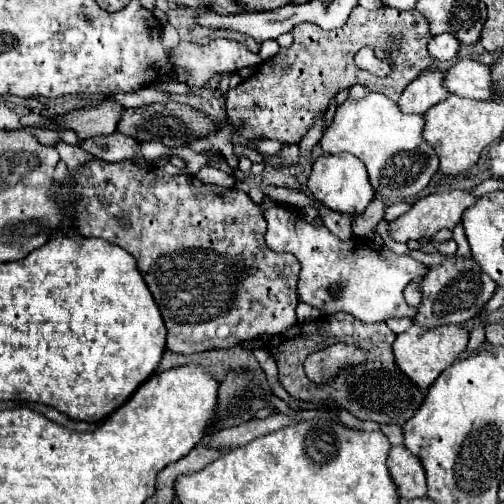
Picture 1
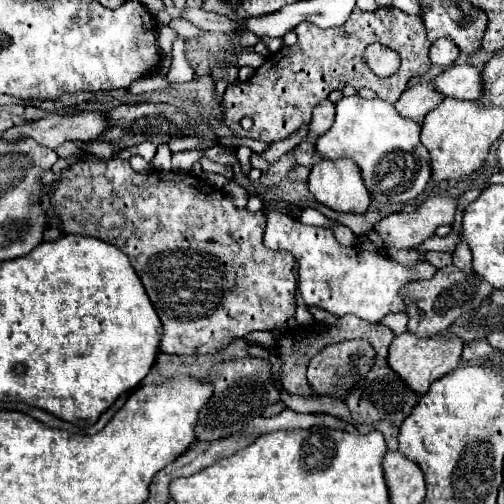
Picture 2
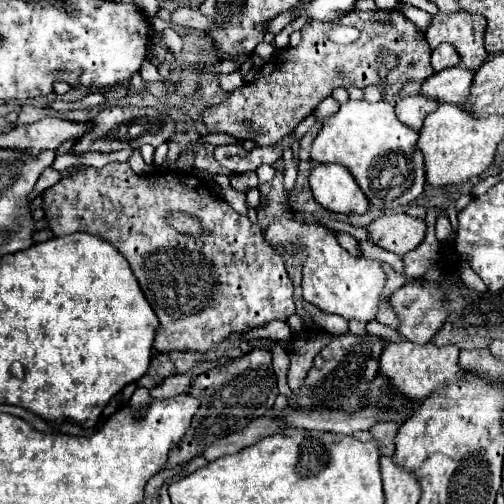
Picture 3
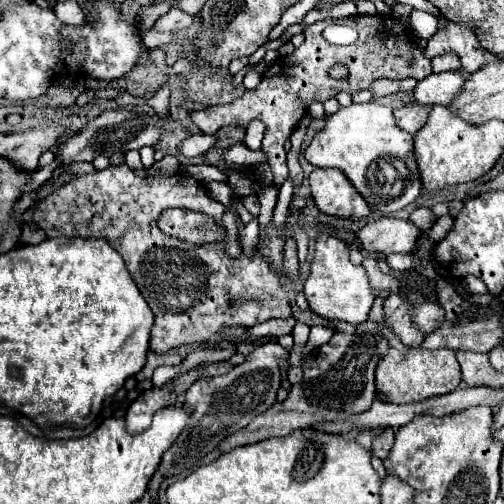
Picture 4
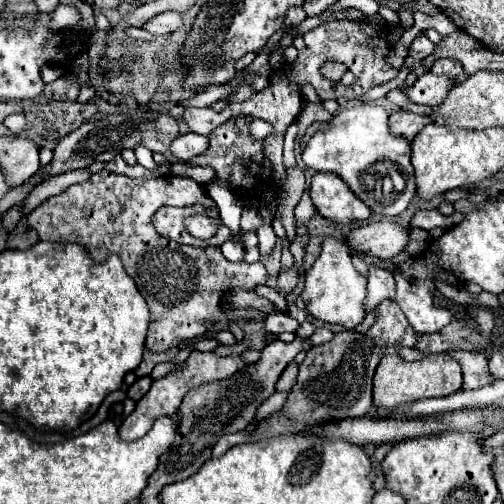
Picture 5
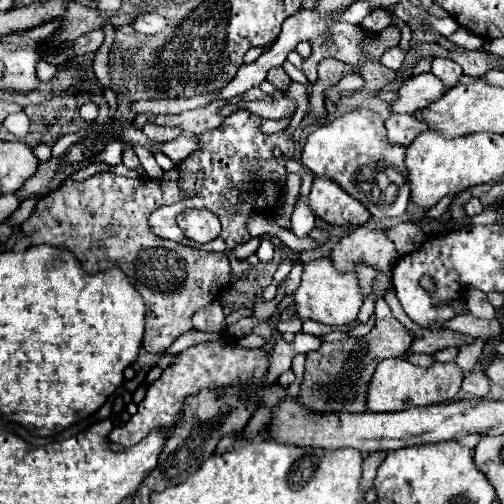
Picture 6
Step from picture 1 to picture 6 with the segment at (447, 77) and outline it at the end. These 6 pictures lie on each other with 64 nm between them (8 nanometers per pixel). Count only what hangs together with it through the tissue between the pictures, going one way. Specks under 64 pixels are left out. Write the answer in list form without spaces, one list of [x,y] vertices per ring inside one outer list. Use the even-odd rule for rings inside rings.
[[[432,72],[416,74],[398,88],[398,98],[390,104],[392,114],[412,114],[436,102],[444,94],[444,84]]]

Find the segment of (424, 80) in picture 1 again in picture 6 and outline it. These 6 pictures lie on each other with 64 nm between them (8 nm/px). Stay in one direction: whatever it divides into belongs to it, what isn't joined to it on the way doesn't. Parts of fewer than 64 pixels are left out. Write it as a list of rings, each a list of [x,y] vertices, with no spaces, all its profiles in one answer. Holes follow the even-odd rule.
[[[392,114],[386,122],[386,134],[388,134],[388,142],[390,144],[398,144],[398,146],[408,146],[418,134],[422,134],[428,126],[420,120],[416,120],[410,114]]]

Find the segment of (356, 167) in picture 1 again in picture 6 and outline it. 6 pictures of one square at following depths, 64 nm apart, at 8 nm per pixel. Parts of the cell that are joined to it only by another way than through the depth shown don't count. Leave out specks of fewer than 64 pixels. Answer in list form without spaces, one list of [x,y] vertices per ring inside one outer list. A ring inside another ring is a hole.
[[[316,178],[308,204],[320,220],[332,226],[364,226],[370,220],[368,210],[358,200],[352,200],[338,184],[332,184],[332,180]]]

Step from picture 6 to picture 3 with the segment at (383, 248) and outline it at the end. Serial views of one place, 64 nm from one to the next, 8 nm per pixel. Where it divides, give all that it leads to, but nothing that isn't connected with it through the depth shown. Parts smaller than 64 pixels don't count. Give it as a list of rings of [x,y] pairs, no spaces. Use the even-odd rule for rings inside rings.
[[[390,214],[376,218],[368,224],[366,230],[370,234],[368,242],[404,256],[422,242],[426,222],[408,214]]]

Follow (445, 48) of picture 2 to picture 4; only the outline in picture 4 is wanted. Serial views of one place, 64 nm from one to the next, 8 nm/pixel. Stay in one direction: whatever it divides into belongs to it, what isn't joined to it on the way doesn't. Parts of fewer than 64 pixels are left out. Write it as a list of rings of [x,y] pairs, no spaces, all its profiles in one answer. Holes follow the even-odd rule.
[[[448,52],[448,54],[442,54],[442,56],[436,56],[432,60],[432,70],[434,72],[450,72],[450,70],[460,70],[460,60],[456,54]]]

